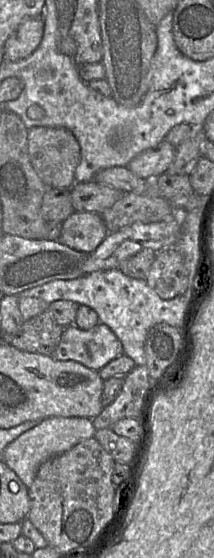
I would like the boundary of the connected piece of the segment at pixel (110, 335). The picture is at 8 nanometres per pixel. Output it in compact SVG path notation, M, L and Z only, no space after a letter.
M100 322L87 330L75 324L65 327L57 348L50 356L56 360L74 360L98 371L123 352L123 345L116 334Z

